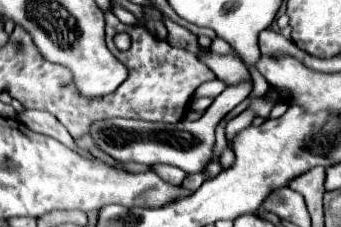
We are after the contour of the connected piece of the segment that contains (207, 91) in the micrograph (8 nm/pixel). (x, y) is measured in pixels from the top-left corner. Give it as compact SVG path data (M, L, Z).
M214 79L214 81L208 81L208 83L202 83L196 91L194 91L194 99L200 99L200 97L210 97L210 99L214 99L214 95L220 95L222 91L226 89L226 85L222 85L218 79Z

